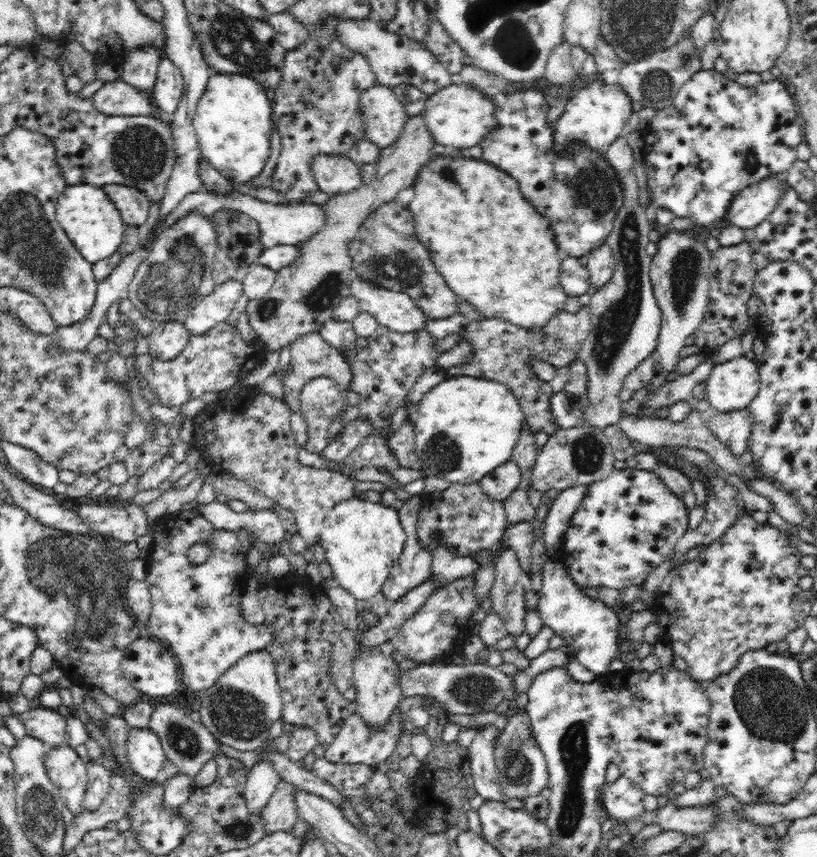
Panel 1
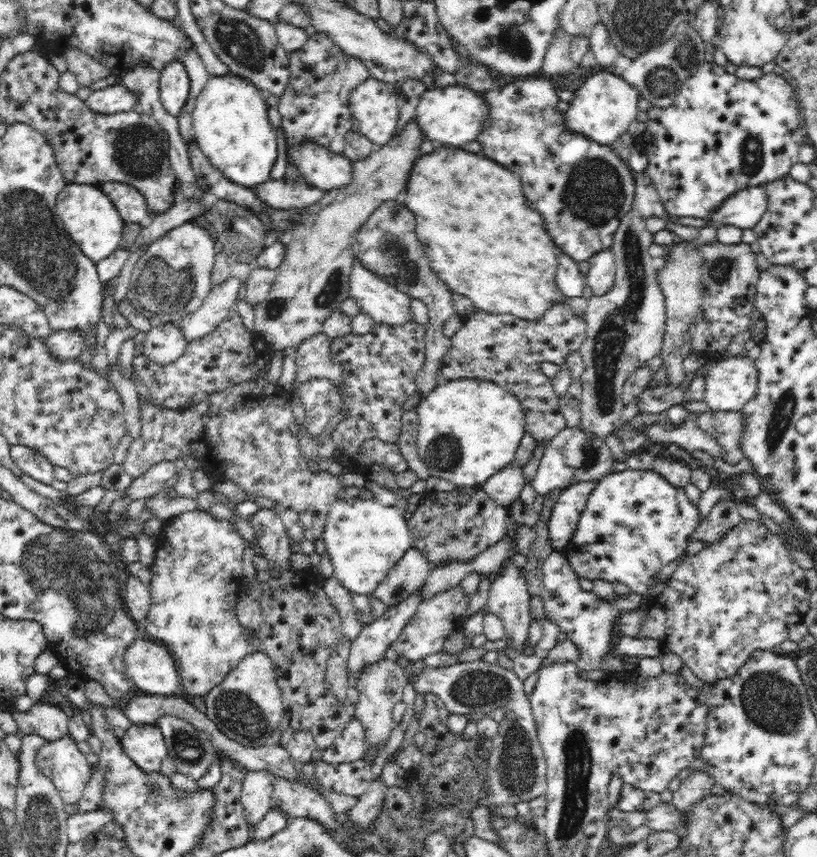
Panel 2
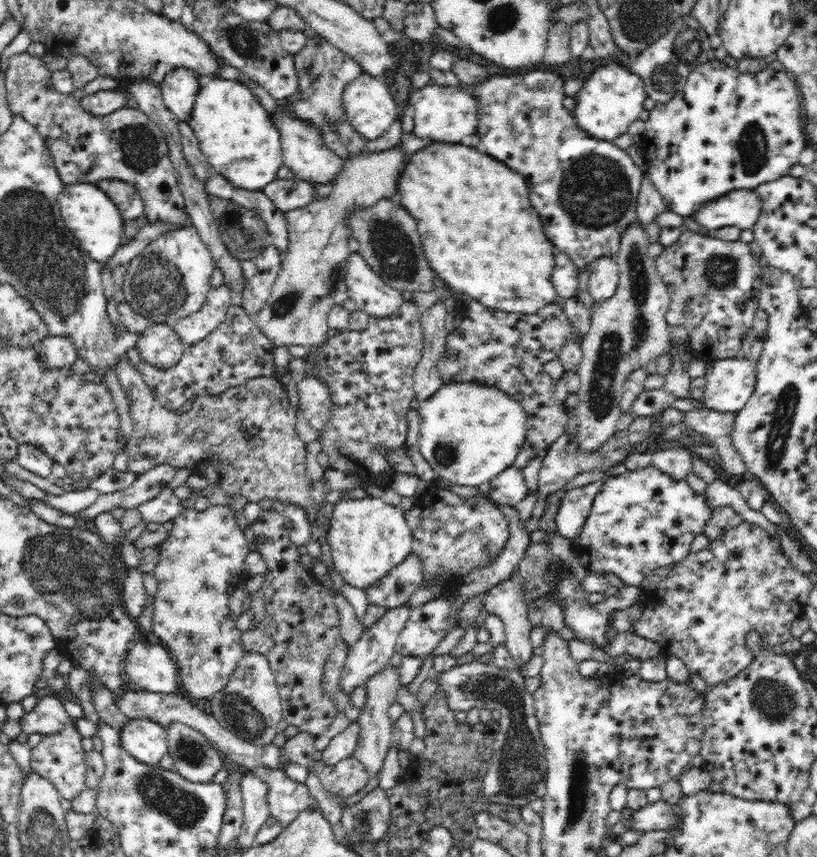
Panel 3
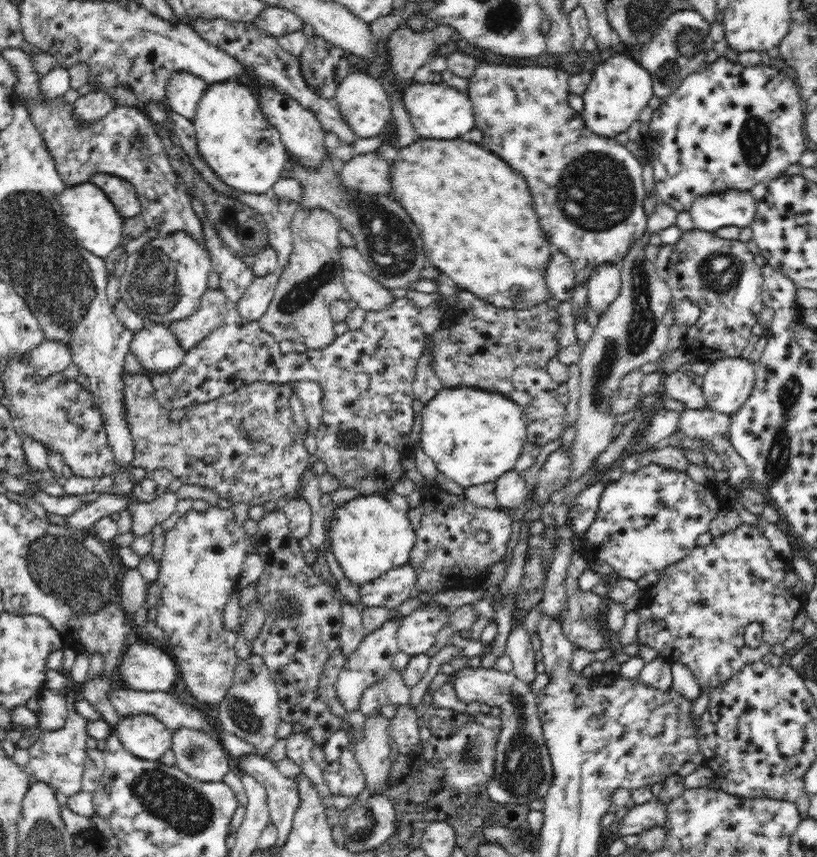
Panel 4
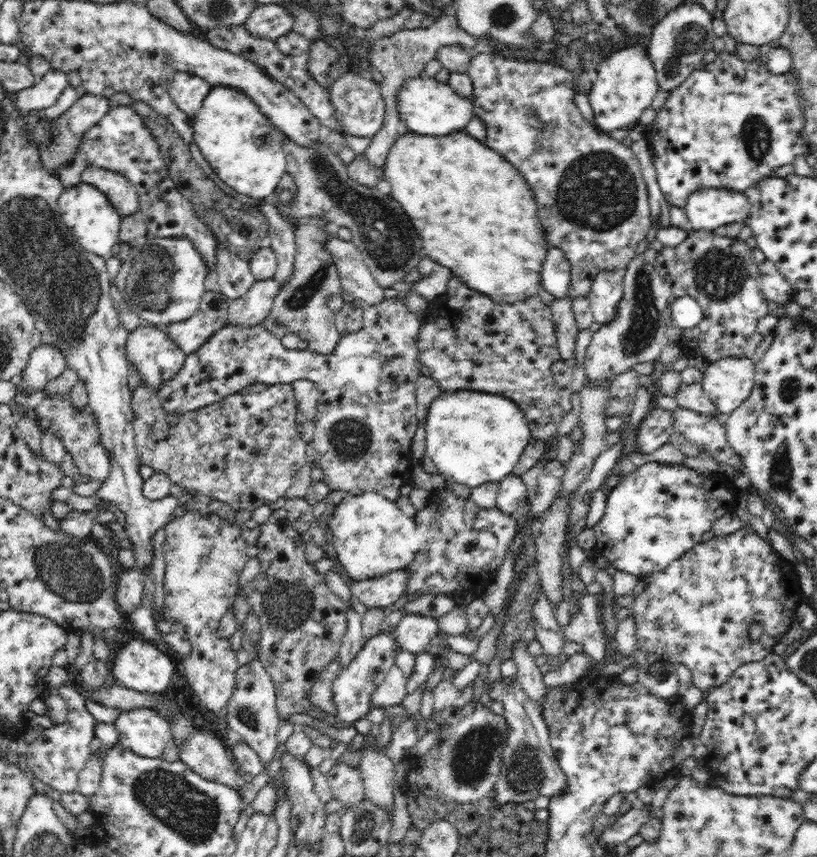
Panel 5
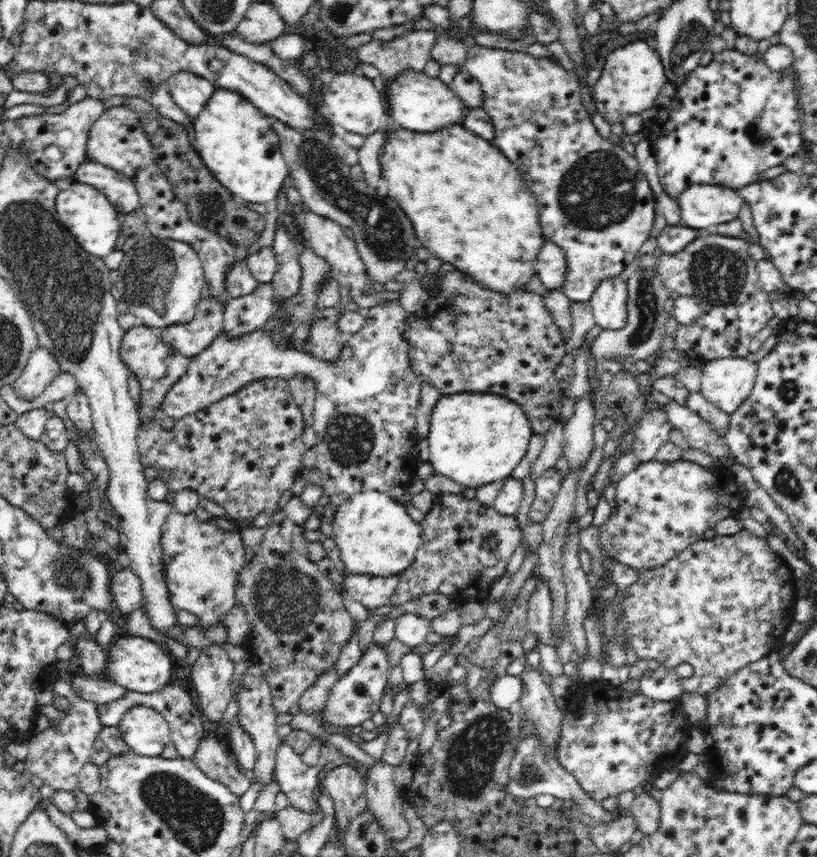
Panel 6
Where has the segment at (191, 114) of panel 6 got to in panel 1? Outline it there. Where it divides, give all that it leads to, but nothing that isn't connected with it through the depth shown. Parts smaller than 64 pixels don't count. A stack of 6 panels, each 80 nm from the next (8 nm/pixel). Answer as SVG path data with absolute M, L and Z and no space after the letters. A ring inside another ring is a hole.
M166 56L160 59L156 72L156 82L152 88L154 104L164 112L173 113L182 98L184 81L180 69Z

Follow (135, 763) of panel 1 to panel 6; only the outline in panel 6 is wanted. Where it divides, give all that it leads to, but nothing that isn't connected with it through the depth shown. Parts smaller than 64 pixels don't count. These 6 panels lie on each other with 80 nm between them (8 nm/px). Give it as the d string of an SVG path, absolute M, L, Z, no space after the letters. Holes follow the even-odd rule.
M144 705L130 708L116 727L129 751L141 756L161 756L171 742L166 719L158 711Z

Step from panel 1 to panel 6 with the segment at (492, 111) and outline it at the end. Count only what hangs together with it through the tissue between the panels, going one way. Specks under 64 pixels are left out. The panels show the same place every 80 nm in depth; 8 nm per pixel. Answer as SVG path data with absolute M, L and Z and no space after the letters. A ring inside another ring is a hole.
M404 71L390 86L390 110L393 121L399 127L414 132L438 132L450 126L460 126L468 115L469 107L462 99L438 77L428 77L423 72Z

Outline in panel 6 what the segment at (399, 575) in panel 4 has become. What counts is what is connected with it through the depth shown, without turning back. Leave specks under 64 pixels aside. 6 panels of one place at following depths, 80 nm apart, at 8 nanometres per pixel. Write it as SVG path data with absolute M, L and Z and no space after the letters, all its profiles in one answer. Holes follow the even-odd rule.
M347 573L344 586L354 600L366 609L386 606L392 600L399 583L399 575L370 576Z

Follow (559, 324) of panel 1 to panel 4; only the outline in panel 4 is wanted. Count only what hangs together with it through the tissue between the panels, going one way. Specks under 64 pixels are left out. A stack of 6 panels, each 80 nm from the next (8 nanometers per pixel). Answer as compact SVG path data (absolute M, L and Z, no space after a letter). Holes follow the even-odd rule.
M459 290L457 293L457 301L455 303L455 306L452 306L450 310L445 310L445 318L442 328L440 330L437 330L434 334L431 334L429 337L425 336L425 350L427 349L429 350L429 352L431 352L431 356L433 356L434 372L440 377L442 384L446 388L452 388L452 386L472 386L474 388L482 390L500 392L506 395L515 404L518 404L527 416L527 440L534 443L535 445L538 445L539 447L542 447L549 442L558 439L559 436L562 434L563 428L568 426L566 407L563 404L559 404L557 400L556 388L559 384L555 383L546 371L546 364L548 364L548 360L550 360L550 358L554 358L554 356L557 356L558 329L559 312L557 312L556 308L551 308L550 306L548 306L547 302L537 304L536 306L524 310L507 309L504 307L496 308L468 291Z

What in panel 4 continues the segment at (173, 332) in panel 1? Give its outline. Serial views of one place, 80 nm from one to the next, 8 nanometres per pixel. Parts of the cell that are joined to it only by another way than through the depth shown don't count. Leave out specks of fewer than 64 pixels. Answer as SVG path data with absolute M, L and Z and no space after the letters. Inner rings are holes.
M150 322L133 335L130 350L147 372L168 374L182 364L185 350L168 324Z

